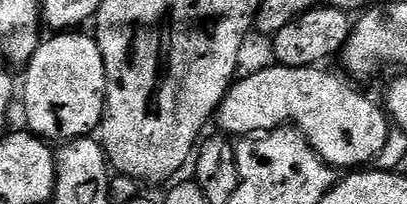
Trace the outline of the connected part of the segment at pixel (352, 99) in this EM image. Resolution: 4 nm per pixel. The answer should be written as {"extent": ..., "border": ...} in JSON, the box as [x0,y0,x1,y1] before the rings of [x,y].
{"extent":[217,63,389,170],"border":[[[274,63],[256,74],[240,76],[219,104],[217,122],[224,129],[220,130],[240,139],[288,125],[299,130],[316,155],[334,170],[370,166],[386,145],[389,117],[339,73],[330,73],[327,67],[285,67]]]}

